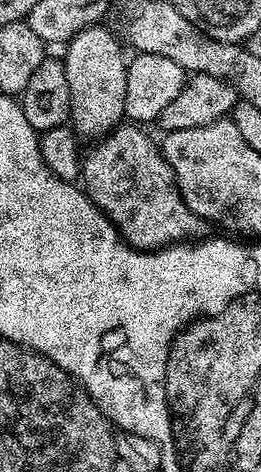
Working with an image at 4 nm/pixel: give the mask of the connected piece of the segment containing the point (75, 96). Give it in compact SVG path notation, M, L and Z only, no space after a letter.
M95 26L80 30L65 45L64 74L68 78L68 94L70 95L70 119L79 137L97 141L107 132L123 123L126 115L124 94L128 94L127 57L122 57L123 41L118 41L106 26Z

